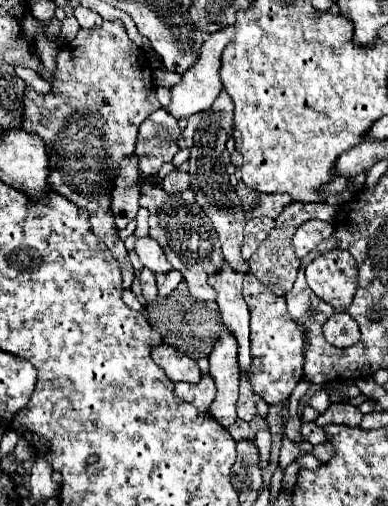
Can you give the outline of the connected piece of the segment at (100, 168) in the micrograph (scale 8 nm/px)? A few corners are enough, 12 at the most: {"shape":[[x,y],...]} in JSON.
{"shape":[[122,21],[80,29],[22,123],[48,147],[50,187],[88,209],[134,269],[110,193],[160,109]]}

